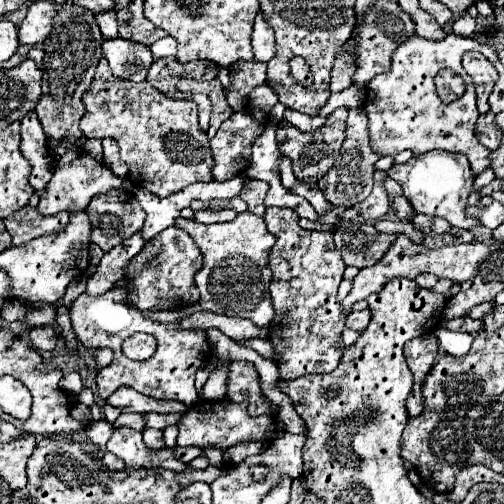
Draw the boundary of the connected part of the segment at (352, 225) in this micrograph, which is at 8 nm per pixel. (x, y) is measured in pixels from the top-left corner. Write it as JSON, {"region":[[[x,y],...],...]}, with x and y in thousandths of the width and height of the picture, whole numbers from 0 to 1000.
{"region":[[[675,440],[663,452],[663,484],[675,496],[687,528],[706,528],[706,532],[726,532],[746,524],[758,504],[762,504],[762,464],[746,460],[738,444],[714,444],[714,440]]]}

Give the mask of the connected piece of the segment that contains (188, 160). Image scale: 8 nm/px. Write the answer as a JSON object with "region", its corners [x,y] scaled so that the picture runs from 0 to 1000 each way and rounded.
{"region":[[[206,115],[163,202],[171,210],[171,226],[159,238],[163,266],[171,274],[222,270],[238,290],[238,313],[258,333],[254,353],[262,365],[286,369],[302,385],[325,393],[385,361],[421,357],[421,306],[413,270],[393,250],[389,202],[329,194],[294,163],[246,163],[222,151]]]}

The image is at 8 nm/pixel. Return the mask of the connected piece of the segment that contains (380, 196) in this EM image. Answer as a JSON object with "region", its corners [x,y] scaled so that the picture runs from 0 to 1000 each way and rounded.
{"region":[[[758,337],[742,341],[742,377],[730,389],[730,397],[722,397],[710,409],[710,417],[718,421],[718,429],[730,433],[730,437],[754,437],[770,421],[774,397],[770,397],[770,381],[766,381],[766,373],[758,365],[762,353],[766,353],[766,341],[758,341]]]}

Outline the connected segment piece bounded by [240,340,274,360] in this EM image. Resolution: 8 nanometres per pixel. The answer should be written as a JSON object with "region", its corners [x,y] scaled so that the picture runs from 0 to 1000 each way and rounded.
{"region":[[[484,675],[484,683],[476,683],[476,687],[500,690],[500,694],[508,694],[516,706],[544,714],[544,694],[540,694],[540,683],[536,683],[532,675]]]}

